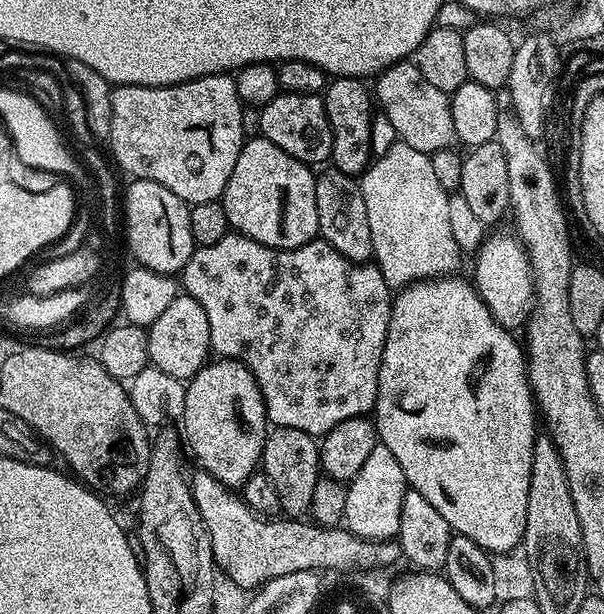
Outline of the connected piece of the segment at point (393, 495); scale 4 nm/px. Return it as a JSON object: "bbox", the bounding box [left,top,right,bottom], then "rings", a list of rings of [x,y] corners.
{"bbox":[344,443,408,541],"rings":[[[378,443],[369,452],[360,471],[346,485],[344,503],[344,525],[357,537],[369,541],[388,541],[397,538],[400,531],[400,507],[408,486],[404,467],[396,460],[396,455]]]}

